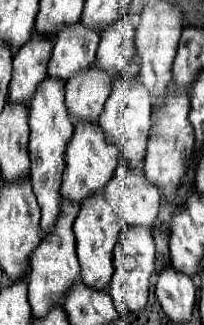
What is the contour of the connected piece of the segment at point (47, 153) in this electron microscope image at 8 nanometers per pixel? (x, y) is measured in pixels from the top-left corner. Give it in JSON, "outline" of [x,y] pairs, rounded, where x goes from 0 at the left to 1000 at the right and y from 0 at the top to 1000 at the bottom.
{"outline":[[[225,237],[186,255],[176,286],[147,311],[147,489],[157,489],[157,575],[186,606],[196,643],[206,643],[206,705],[235,717],[255,692],[275,686],[284,649],[294,649],[294,563],[304,563],[304,514],[314,514],[314,471],[343,434],[343,415],[363,409],[353,366],[333,354],[324,317],[314,317],[314,249],[284,237]]]}

